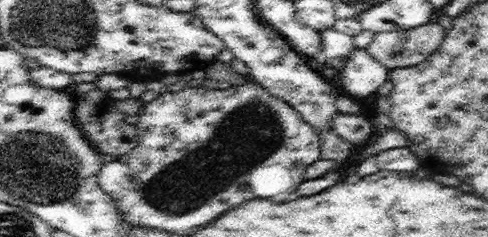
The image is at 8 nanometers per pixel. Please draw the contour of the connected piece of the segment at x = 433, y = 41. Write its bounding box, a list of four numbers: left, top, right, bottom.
[367,22,446,70]

